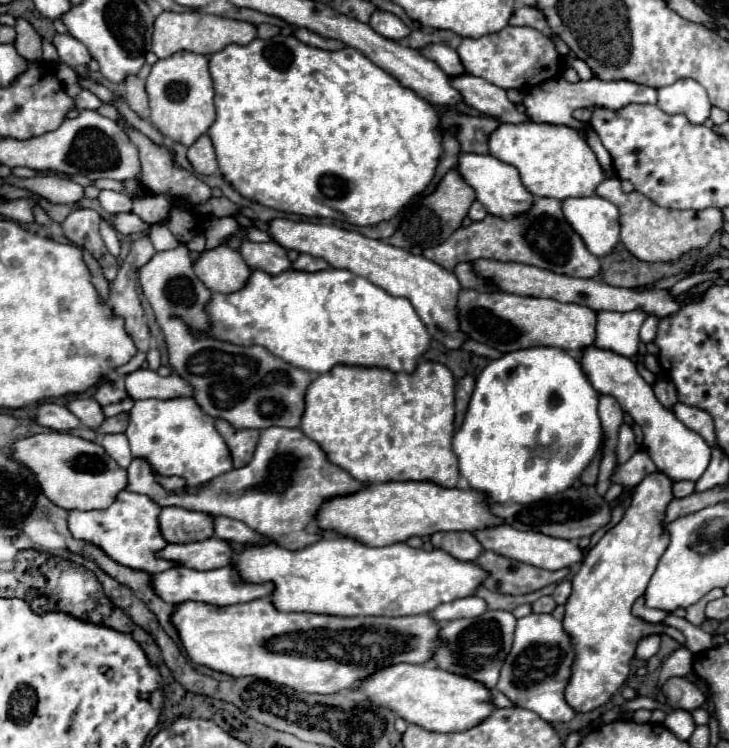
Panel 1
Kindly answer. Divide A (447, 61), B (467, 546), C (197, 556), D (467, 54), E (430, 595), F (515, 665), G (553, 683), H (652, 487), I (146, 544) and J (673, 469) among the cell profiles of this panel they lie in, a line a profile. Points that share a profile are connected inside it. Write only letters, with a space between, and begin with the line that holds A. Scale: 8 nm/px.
A
B
C
D
E
F G
H
I
J

